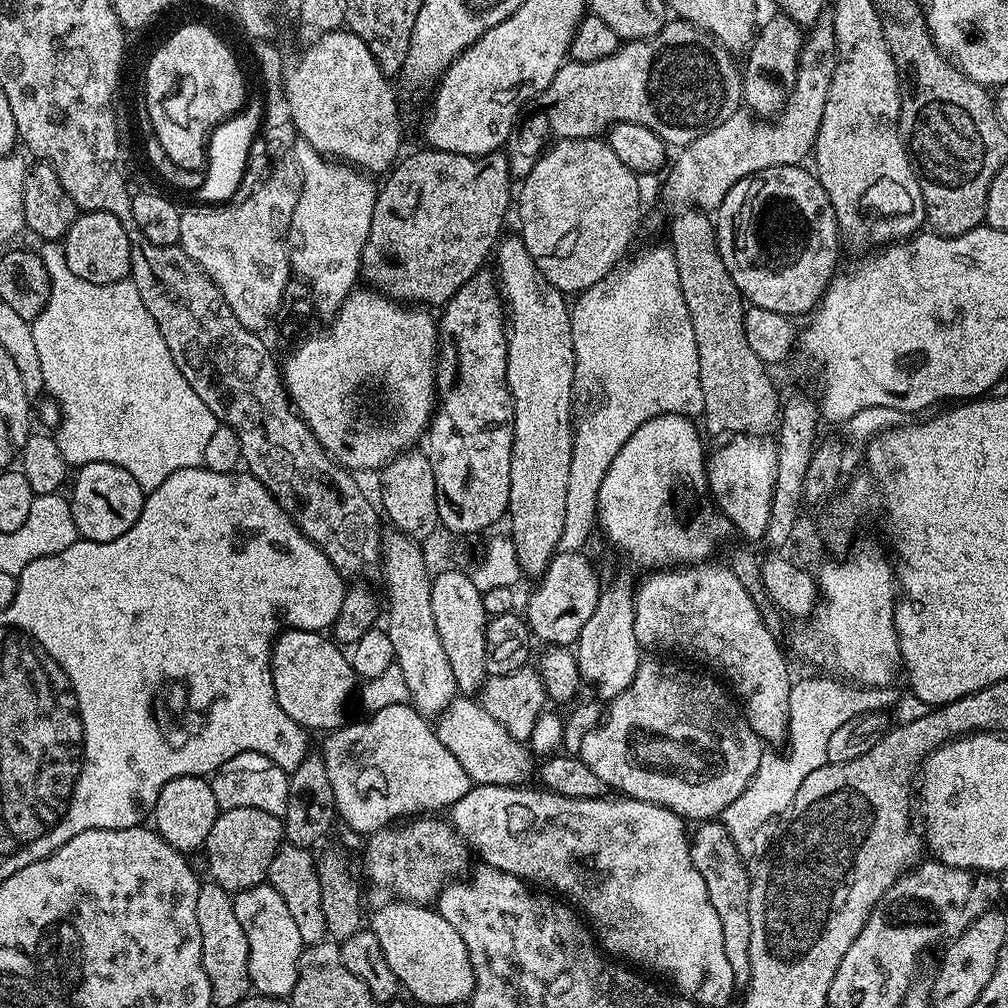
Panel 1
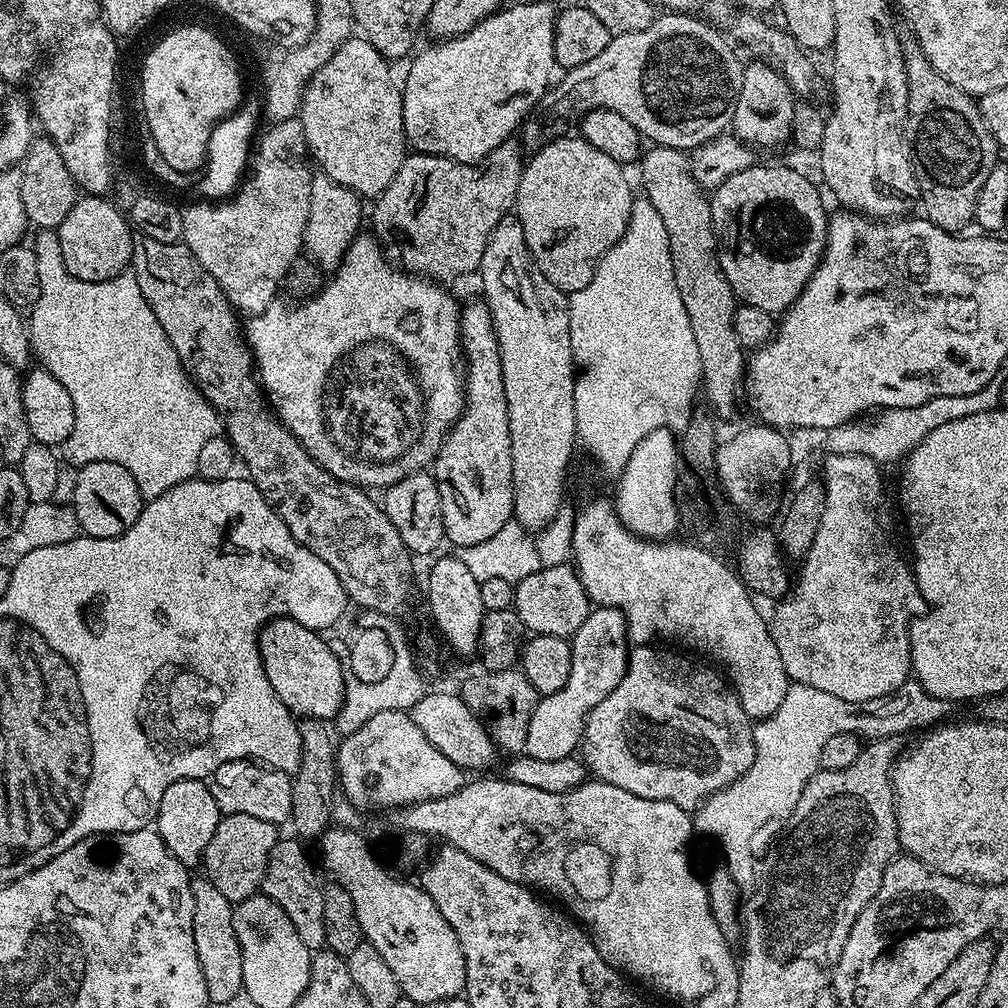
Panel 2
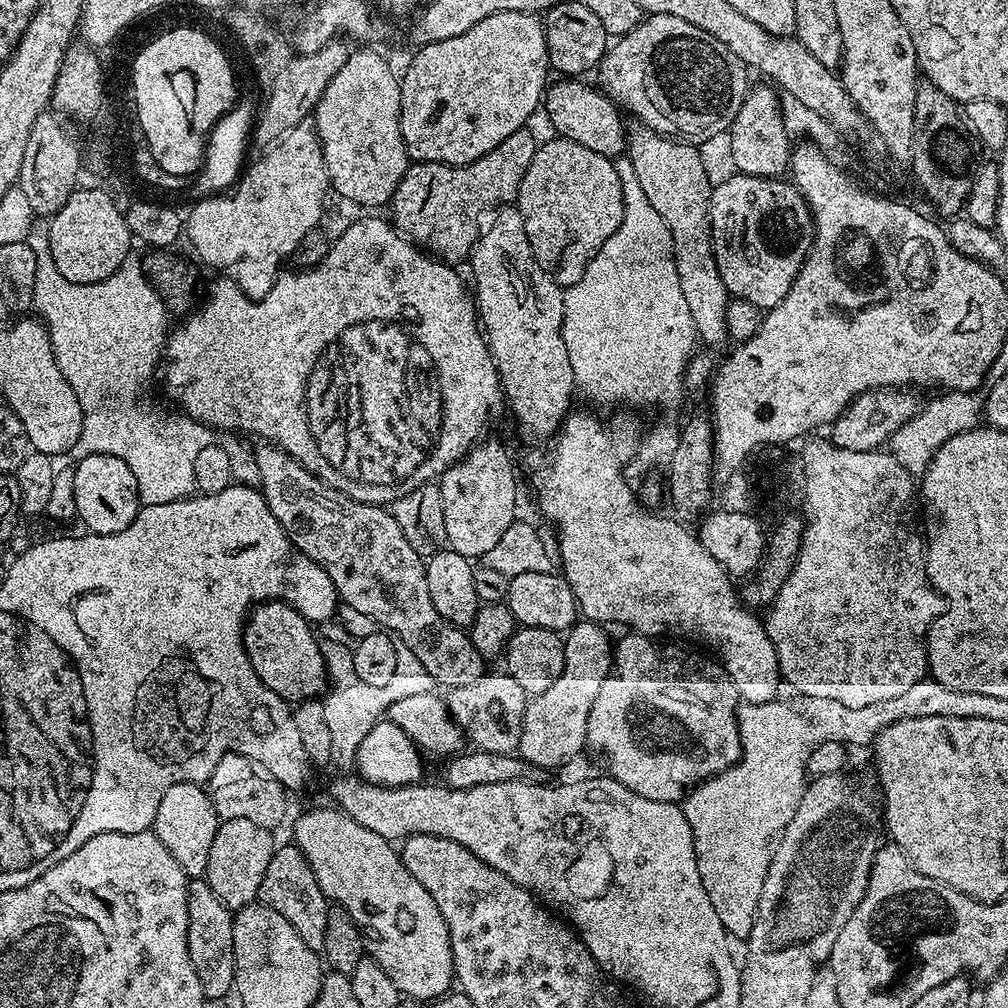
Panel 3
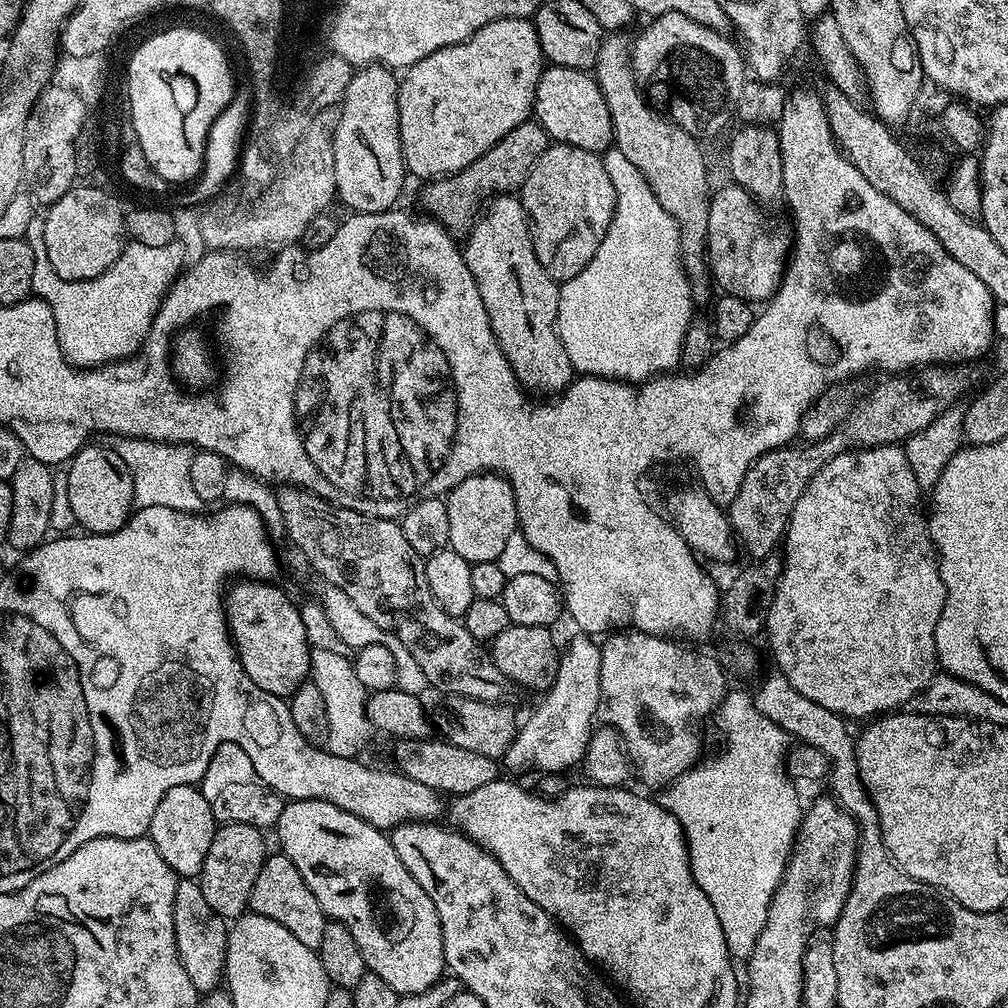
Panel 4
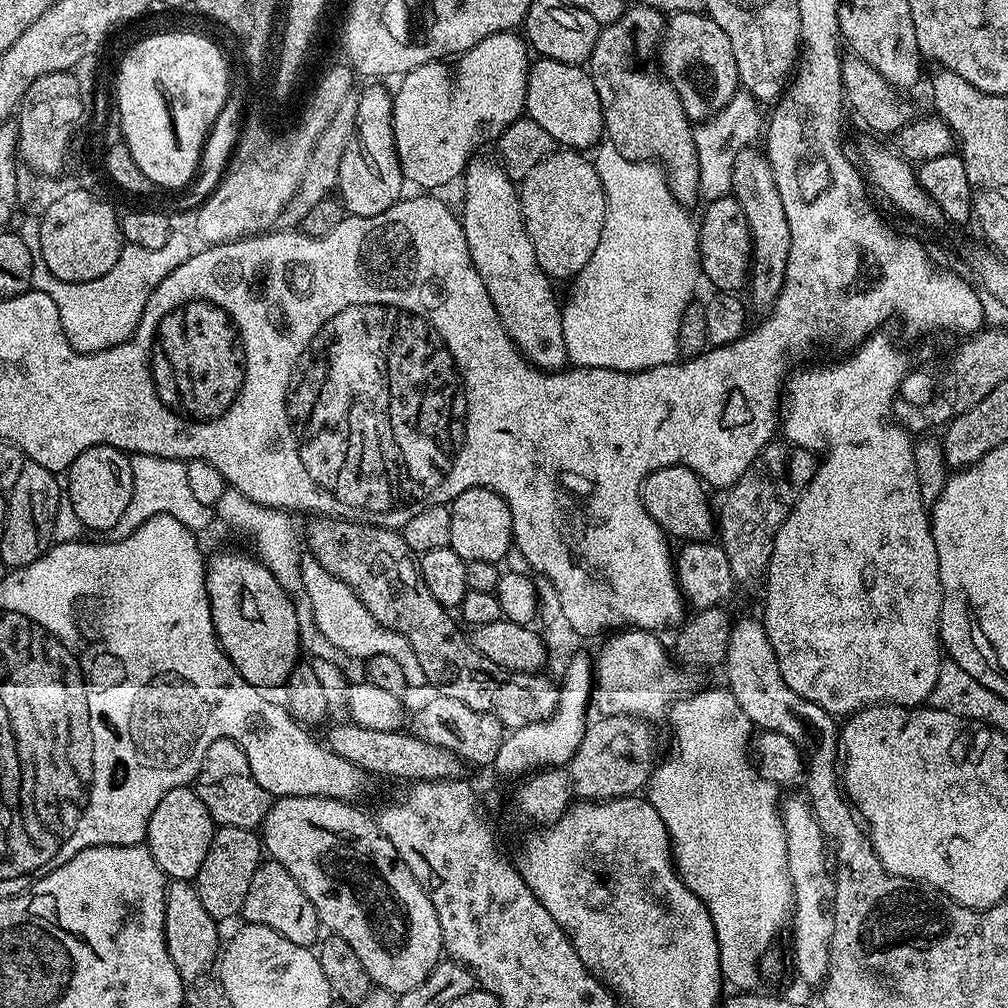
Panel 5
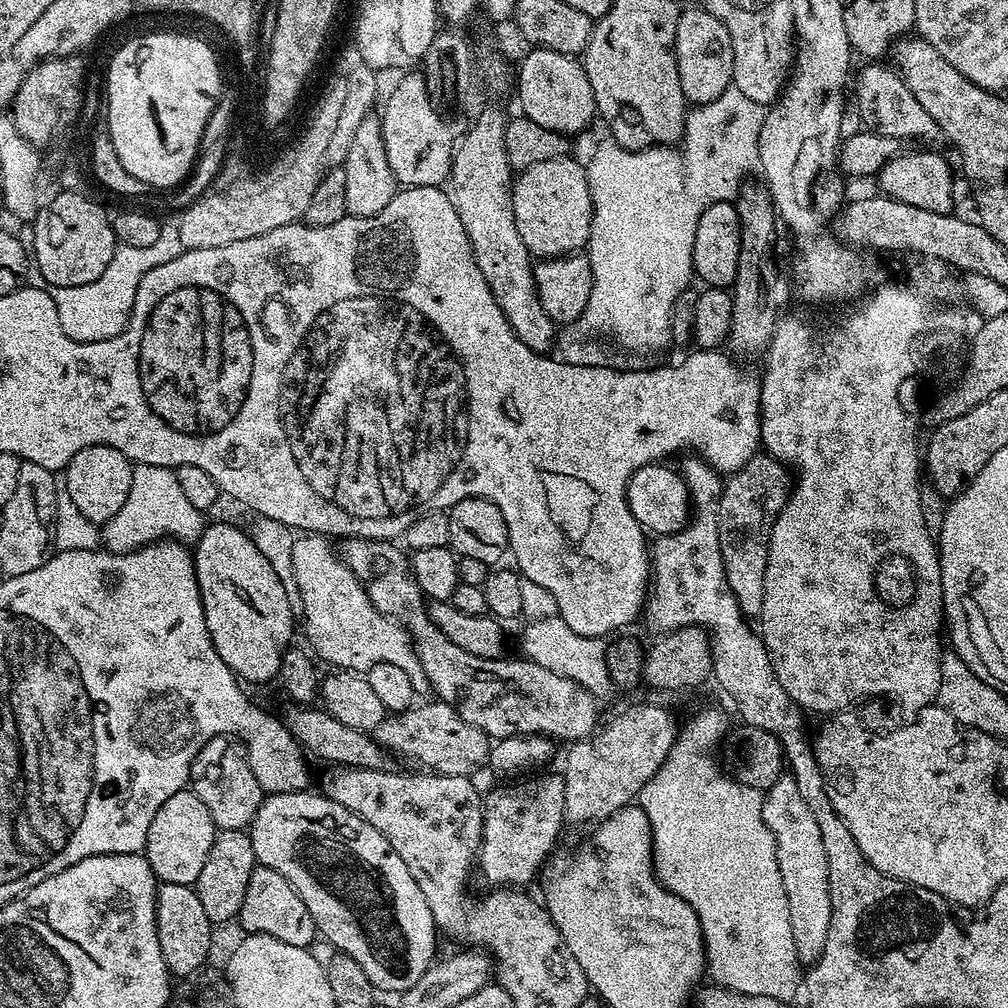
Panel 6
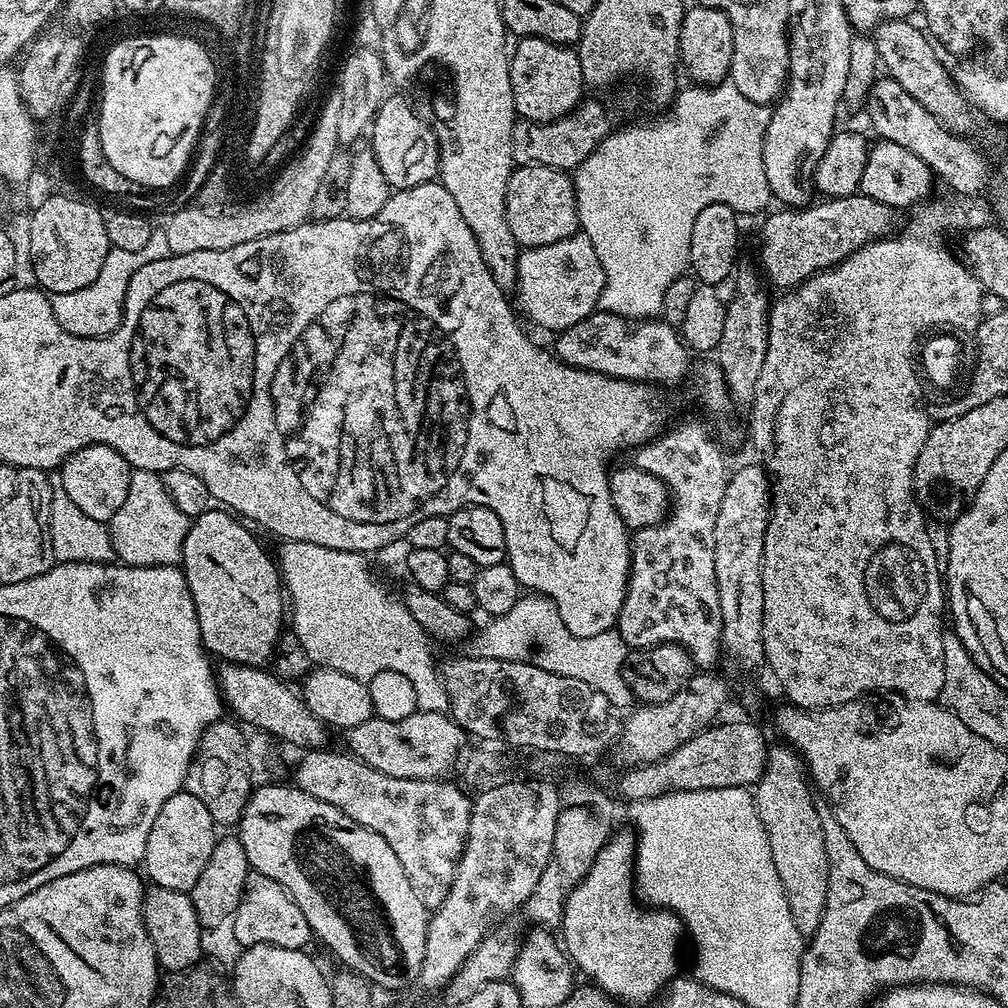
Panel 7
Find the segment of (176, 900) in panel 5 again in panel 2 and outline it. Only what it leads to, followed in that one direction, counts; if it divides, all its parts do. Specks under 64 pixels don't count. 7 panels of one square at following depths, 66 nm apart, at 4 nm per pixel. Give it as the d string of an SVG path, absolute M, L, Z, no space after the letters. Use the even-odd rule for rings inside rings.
M198 878L192 880L192 893L194 894L194 950L198 950L198 966L202 966L202 978L206 978L206 994L209 1001L213 1005L228 1004L231 1000L241 999L244 991L244 983L242 982L242 950L238 946L238 934L234 934L234 918L232 910L233 901L226 898L226 894L222 894L222 890L218 890L218 886L214 886L214 882L210 882L207 878Z

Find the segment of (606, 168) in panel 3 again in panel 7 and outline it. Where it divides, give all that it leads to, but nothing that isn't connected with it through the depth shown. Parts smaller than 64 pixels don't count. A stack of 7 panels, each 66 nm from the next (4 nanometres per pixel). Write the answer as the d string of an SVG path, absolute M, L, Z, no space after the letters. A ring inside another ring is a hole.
M522 164L513 167L506 186L506 220L510 222L510 234L514 234L521 249L550 246L552 242L577 235L580 219L573 177L567 171L550 166Z

